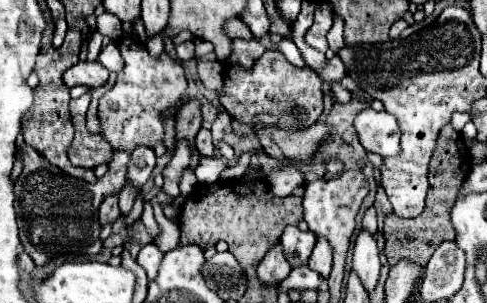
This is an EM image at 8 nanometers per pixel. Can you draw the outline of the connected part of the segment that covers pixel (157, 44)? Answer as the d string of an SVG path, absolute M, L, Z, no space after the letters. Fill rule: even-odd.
M161 35L148 38L145 46L149 54L154 58L158 58L164 52L164 43Z

